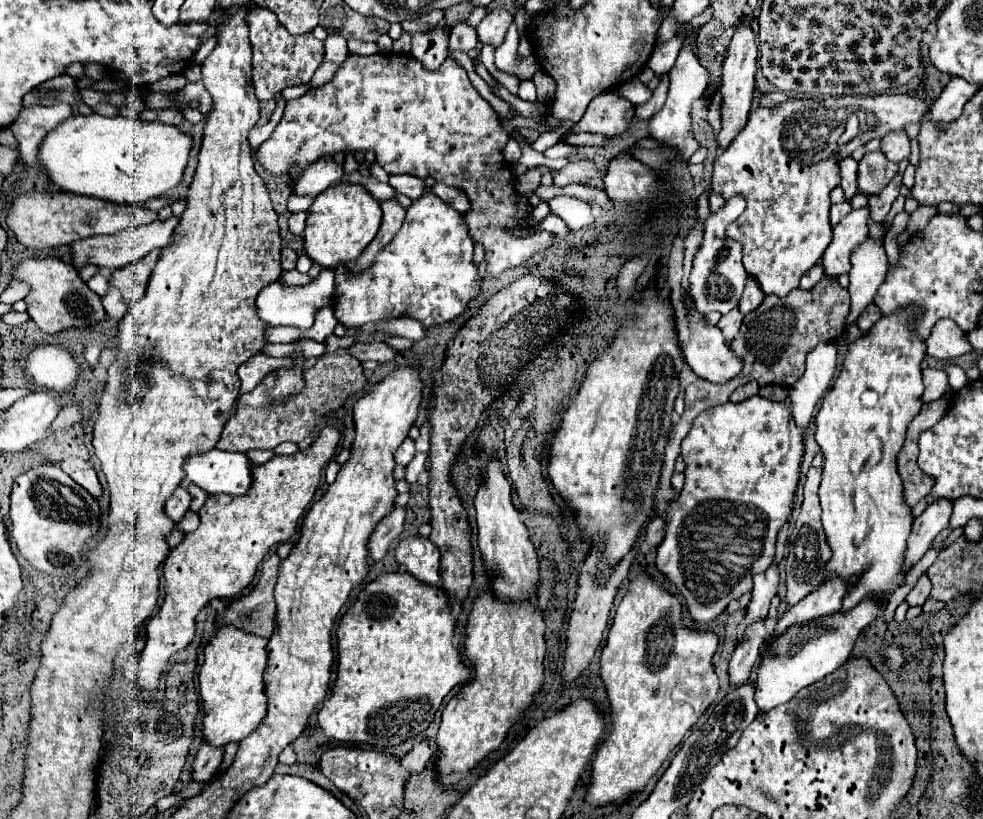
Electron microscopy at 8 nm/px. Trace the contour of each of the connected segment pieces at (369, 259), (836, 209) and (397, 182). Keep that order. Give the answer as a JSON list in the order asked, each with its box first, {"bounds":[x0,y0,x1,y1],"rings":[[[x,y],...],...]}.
[{"bounds":[350,201,404,273],"rings":[[[384,201],[380,203],[384,217],[382,217],[382,227],[378,231],[378,235],[374,237],[374,241],[370,243],[370,247],[366,247],[366,251],[362,253],[360,259],[354,261],[352,271],[350,273],[362,273],[366,267],[370,267],[376,259],[376,255],[394,239],[394,235],[400,231],[402,221],[404,221],[404,209],[400,207],[398,201]]]},{"bounds":[830,201,852,227],"rings":[[[848,201],[832,205],[832,209],[830,209],[830,225],[832,225],[832,227],[836,227],[836,225],[840,223],[840,219],[842,219],[846,213],[850,213],[850,211],[852,211],[852,207],[850,207],[850,203],[848,203]]]},{"bounds":[389,175,426,200],"rings":[[[391,175],[389,184],[398,192],[416,200],[423,195],[426,187],[424,180],[412,175]]]}]

